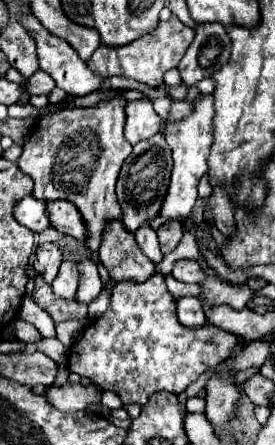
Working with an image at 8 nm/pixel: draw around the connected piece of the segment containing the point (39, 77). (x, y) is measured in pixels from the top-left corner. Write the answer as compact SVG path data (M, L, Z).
M38 71L36 75L32 75L28 79L28 93L30 95L48 95L54 87L56 87L56 83L44 71Z

